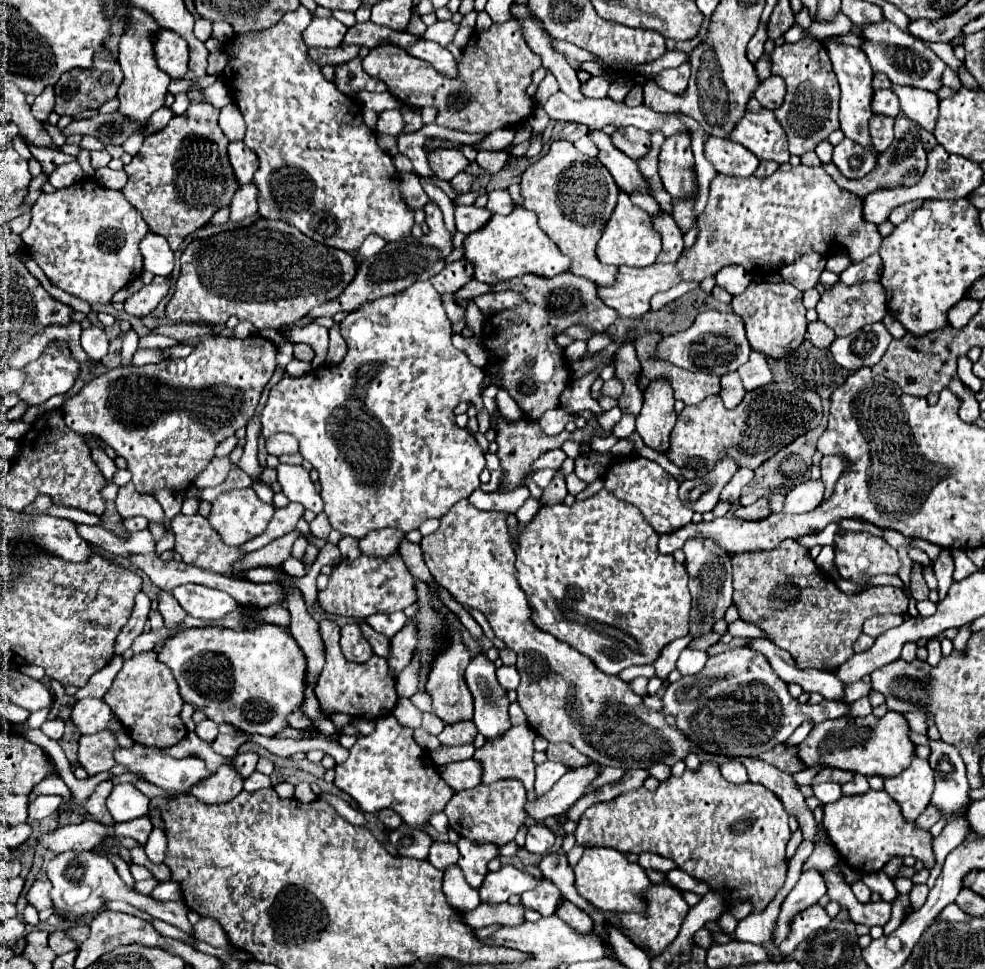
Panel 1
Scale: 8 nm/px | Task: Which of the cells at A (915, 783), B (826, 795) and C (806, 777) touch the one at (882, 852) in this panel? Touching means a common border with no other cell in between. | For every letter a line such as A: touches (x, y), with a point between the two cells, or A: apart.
A: touches (898, 806)
B: touches (832, 801)
C: apart

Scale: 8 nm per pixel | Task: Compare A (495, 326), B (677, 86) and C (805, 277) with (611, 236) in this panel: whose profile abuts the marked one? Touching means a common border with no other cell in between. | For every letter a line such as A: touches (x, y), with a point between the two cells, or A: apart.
A: apart
B: apart
C: apart

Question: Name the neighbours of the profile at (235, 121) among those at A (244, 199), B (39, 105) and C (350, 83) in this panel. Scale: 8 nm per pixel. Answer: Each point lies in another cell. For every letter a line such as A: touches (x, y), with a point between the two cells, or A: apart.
A: apart
B: apart
C: apart

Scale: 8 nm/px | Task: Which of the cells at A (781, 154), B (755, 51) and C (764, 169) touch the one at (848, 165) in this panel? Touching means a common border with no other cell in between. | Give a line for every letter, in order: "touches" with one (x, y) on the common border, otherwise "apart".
A: apart
B: apart
C: apart

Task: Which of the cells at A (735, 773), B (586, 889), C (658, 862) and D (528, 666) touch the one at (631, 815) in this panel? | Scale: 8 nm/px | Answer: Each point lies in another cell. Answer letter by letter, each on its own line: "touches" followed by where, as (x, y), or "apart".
A: touches (721, 773)
B: touches (607, 847)
C: touches (660, 855)
D: touches (711, 760)

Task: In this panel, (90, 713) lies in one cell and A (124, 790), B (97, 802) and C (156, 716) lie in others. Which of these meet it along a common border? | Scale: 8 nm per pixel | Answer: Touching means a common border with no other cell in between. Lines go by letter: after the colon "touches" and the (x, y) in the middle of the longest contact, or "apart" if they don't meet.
A: apart
B: apart
C: touches (107, 705)

